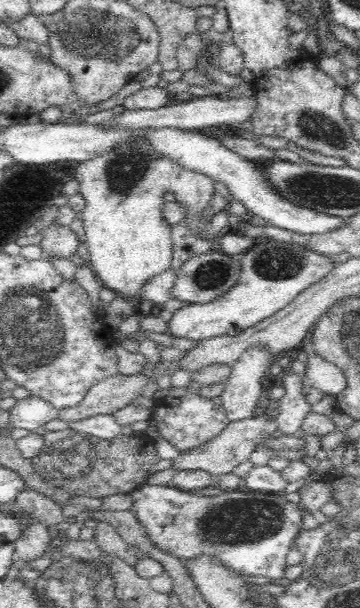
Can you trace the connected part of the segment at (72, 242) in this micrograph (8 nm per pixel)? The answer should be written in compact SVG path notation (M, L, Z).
M69 226L47 227L44 239L42 240L41 252L43 257L51 260L71 260L77 254L79 238Z

